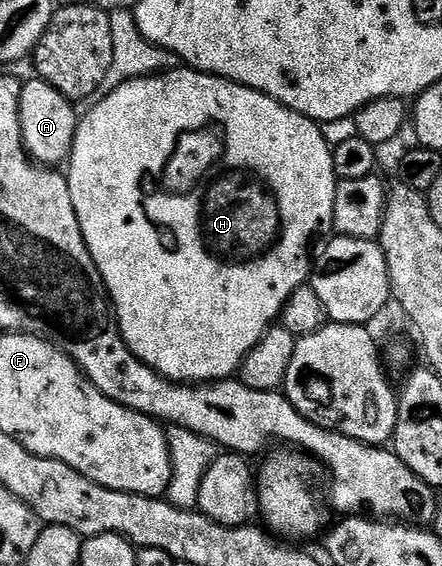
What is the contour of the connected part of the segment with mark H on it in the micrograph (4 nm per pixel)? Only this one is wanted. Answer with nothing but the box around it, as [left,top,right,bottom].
[70,69,340,383]

